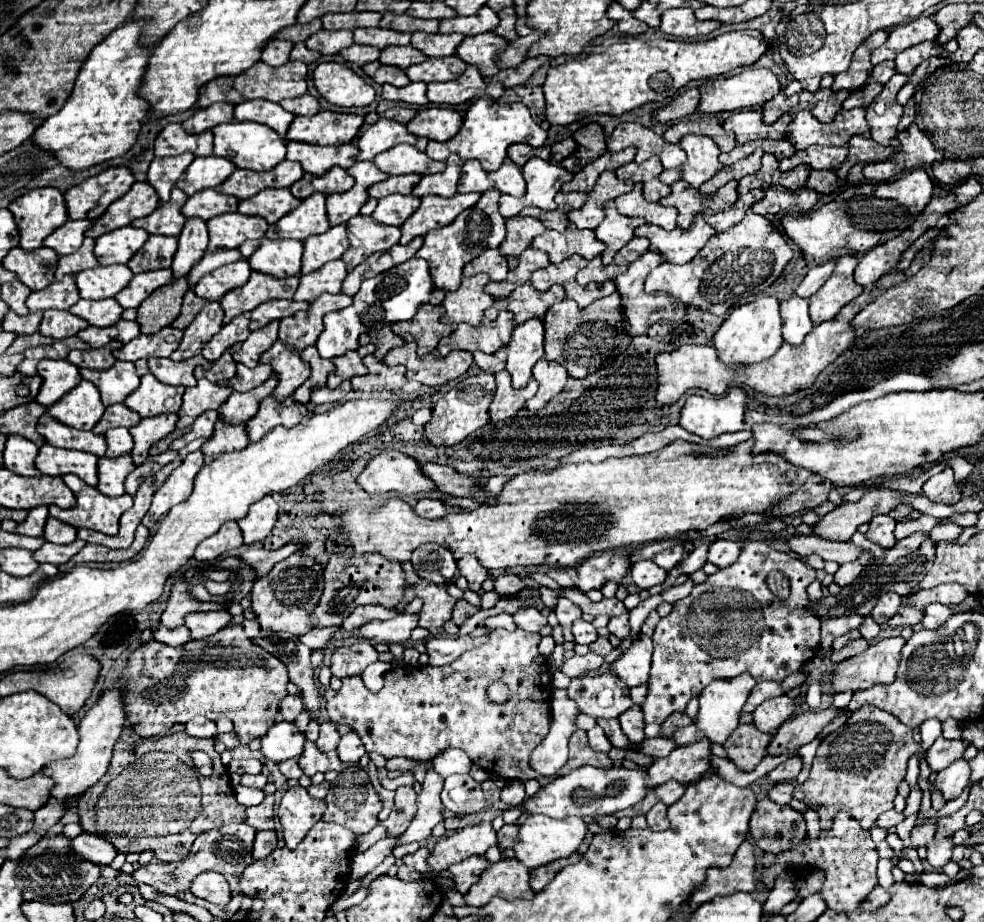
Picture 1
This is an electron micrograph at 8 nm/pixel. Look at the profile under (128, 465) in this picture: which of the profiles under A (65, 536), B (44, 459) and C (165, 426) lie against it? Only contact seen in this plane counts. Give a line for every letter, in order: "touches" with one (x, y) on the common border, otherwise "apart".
A: apart
B: touches (97, 472)
C: touches (133, 459)

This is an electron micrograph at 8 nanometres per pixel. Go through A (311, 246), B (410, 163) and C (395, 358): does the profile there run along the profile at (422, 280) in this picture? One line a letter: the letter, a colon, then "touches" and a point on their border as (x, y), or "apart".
A: apart
B: apart
C: apart

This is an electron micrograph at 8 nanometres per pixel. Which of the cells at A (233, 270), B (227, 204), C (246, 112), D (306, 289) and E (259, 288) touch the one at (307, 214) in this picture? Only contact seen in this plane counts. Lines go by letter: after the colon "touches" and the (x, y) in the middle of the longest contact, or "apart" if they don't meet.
A: apart
B: apart
C: apart
D: apart
E: apart

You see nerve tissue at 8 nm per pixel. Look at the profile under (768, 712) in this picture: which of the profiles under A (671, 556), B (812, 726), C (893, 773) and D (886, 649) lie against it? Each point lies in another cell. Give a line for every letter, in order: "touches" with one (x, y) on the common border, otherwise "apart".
A: apart
B: touches (781, 724)
C: apart
D: apart

